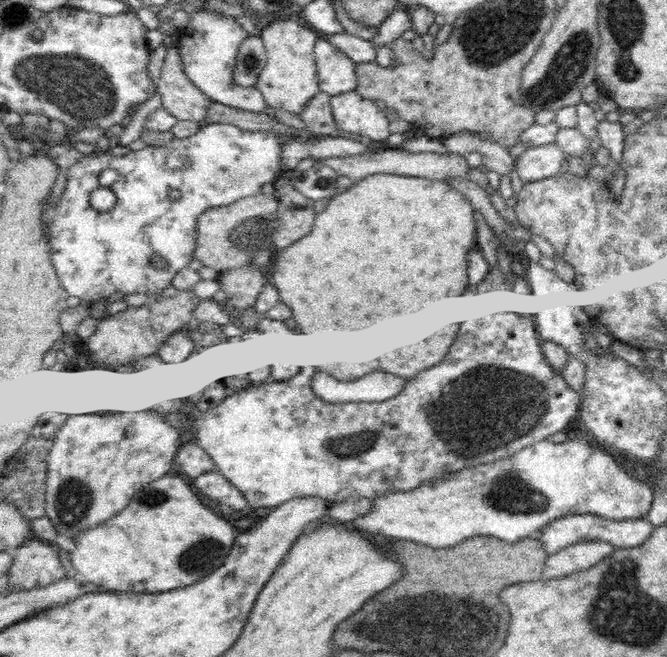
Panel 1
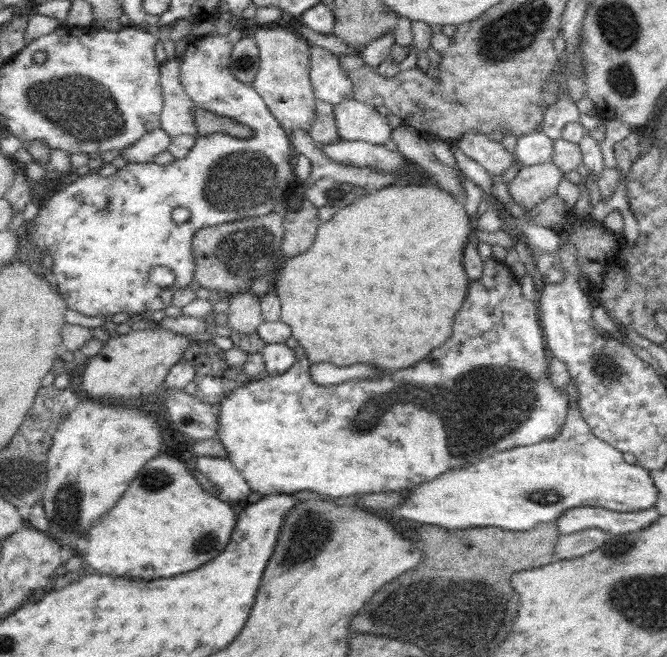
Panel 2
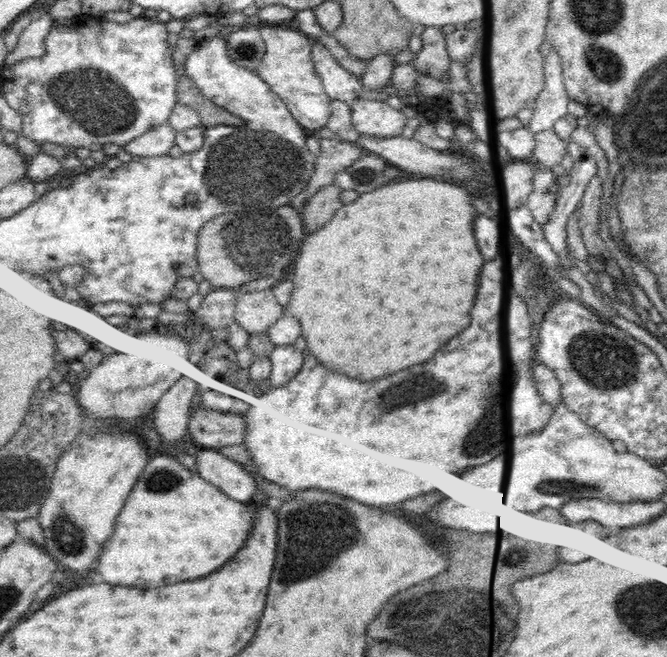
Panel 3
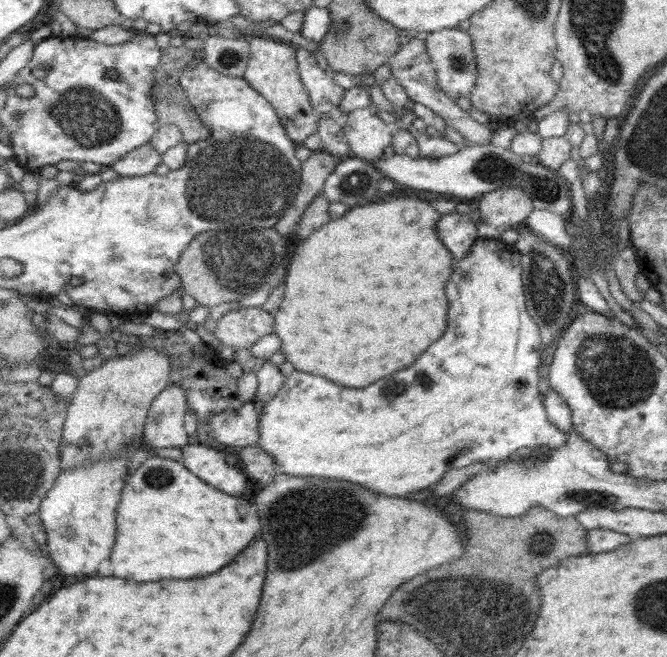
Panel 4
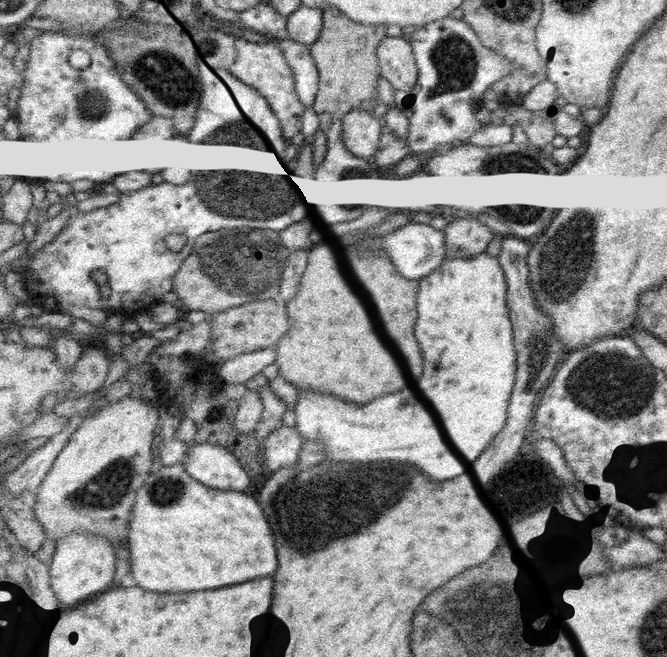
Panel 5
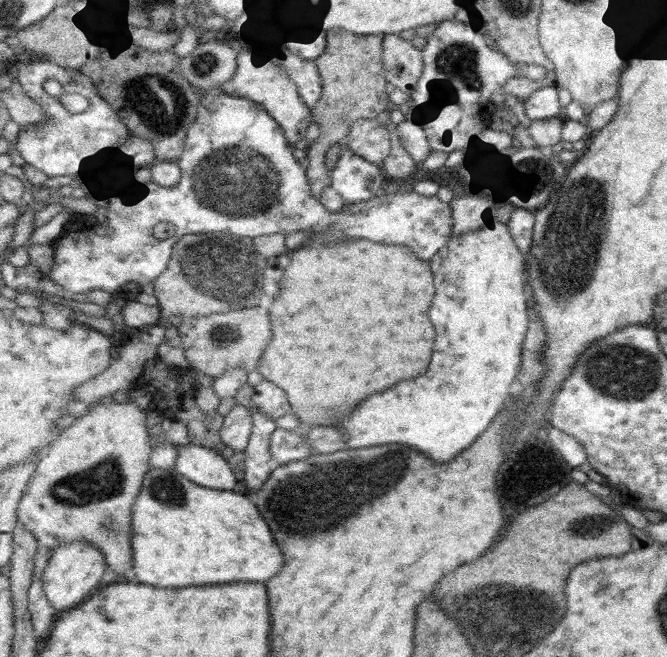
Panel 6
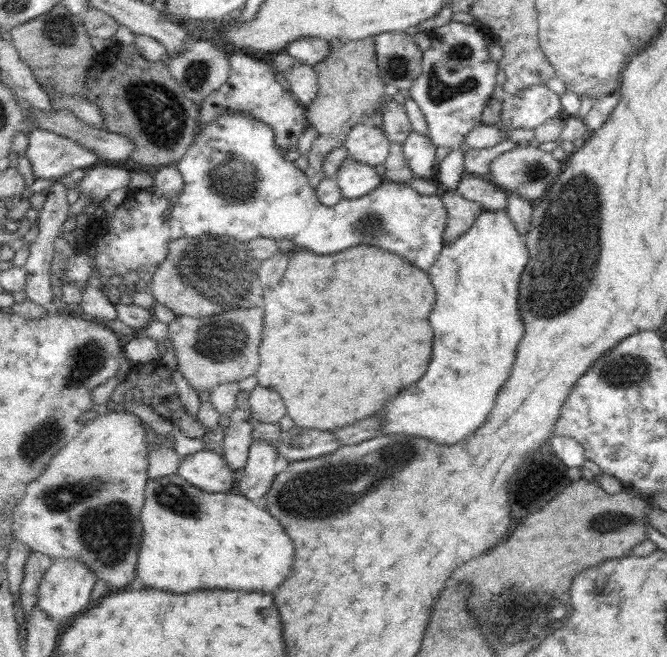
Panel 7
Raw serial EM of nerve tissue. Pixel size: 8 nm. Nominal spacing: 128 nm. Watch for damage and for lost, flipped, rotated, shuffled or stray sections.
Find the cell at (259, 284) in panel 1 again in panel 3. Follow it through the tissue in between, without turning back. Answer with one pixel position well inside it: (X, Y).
(258, 312)

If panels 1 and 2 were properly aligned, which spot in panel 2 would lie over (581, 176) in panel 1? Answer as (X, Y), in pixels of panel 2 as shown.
(583, 190)

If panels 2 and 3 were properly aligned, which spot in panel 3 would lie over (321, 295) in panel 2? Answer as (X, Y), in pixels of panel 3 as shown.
(337, 280)

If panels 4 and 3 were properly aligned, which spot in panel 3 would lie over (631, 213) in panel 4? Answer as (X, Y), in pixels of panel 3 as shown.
(621, 209)

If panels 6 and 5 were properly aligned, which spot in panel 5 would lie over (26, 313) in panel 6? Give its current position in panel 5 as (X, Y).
(32, 327)

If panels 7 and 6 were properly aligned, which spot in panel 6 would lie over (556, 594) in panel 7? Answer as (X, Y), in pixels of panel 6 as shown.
(556, 594)

